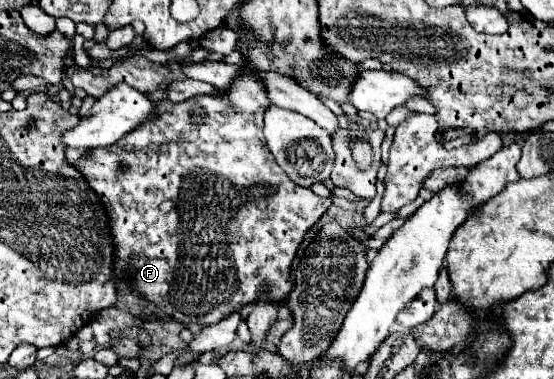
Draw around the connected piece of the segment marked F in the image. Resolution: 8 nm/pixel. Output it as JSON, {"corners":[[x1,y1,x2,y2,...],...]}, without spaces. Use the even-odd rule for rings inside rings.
{"corners":[[238,74,234,78,232,86,226,92,222,92,220,96,204,94,204,96,194,96,180,104,162,100,160,104,156,104,156,114,158,114,156,120,144,122,142,126,138,126,136,130,132,130,130,134,126,134,124,138,114,142,112,146,88,150,86,156,82,156,80,160,76,160,72,164,86,178,90,188,98,194,100,202,108,214,108,226,110,226,112,248,114,248,114,270,120,274,122,280,126,280,134,288,136,294,150,300,166,316,174,318,176,322,180,322,184,326,198,324,204,328,204,326,216,324,216,322,224,320,226,316,230,316,232,312,238,312,240,308,244,308,248,304,254,304,262,292,266,294,266,298,270,302,284,302,294,288,294,282,290,280,292,260,294,260,306,232,326,214,326,210,332,204,330,198,320,198,310,188,296,186,284,174,284,170,280,170,280,166,276,166,272,154,268,154,268,148,264,146,264,140,262,140,262,126,264,126,262,118,264,118,264,112,268,110,268,106,270,106,270,98,266,94,266,86,264,86,262,78,256,78,254,74],[120,162,126,162,128,170,120,170]]}

